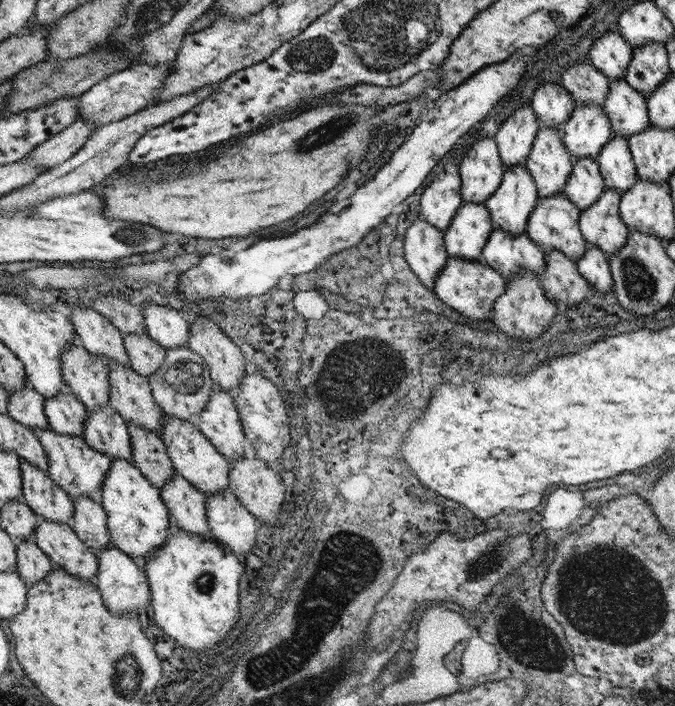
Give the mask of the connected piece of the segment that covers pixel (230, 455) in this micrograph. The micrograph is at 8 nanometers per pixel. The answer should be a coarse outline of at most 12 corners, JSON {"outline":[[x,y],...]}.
{"outline":[[211,392],[195,426],[227,462],[241,460],[233,394]]}

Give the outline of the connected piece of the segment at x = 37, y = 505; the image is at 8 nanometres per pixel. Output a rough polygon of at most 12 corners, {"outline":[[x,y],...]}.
{"outline":[[21,458],[23,498],[39,518],[69,524],[69,494]]}

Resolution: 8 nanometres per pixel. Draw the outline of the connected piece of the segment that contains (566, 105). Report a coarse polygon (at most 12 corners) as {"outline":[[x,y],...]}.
{"outline":[[543,84],[531,96],[539,128],[561,128],[575,112],[571,94]]}

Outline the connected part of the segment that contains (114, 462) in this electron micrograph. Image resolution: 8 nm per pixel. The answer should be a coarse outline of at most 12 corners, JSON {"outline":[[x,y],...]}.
{"outline":[[111,458],[101,506],[111,546],[149,558],[169,538],[161,492]]}

